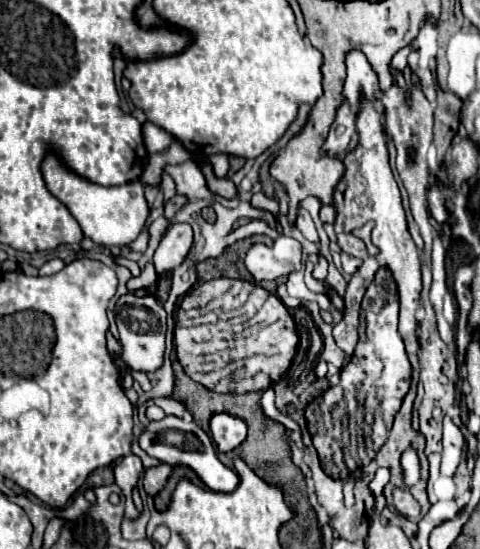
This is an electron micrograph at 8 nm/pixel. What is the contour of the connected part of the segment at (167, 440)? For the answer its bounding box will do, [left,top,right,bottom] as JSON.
[139,415,239,491]

